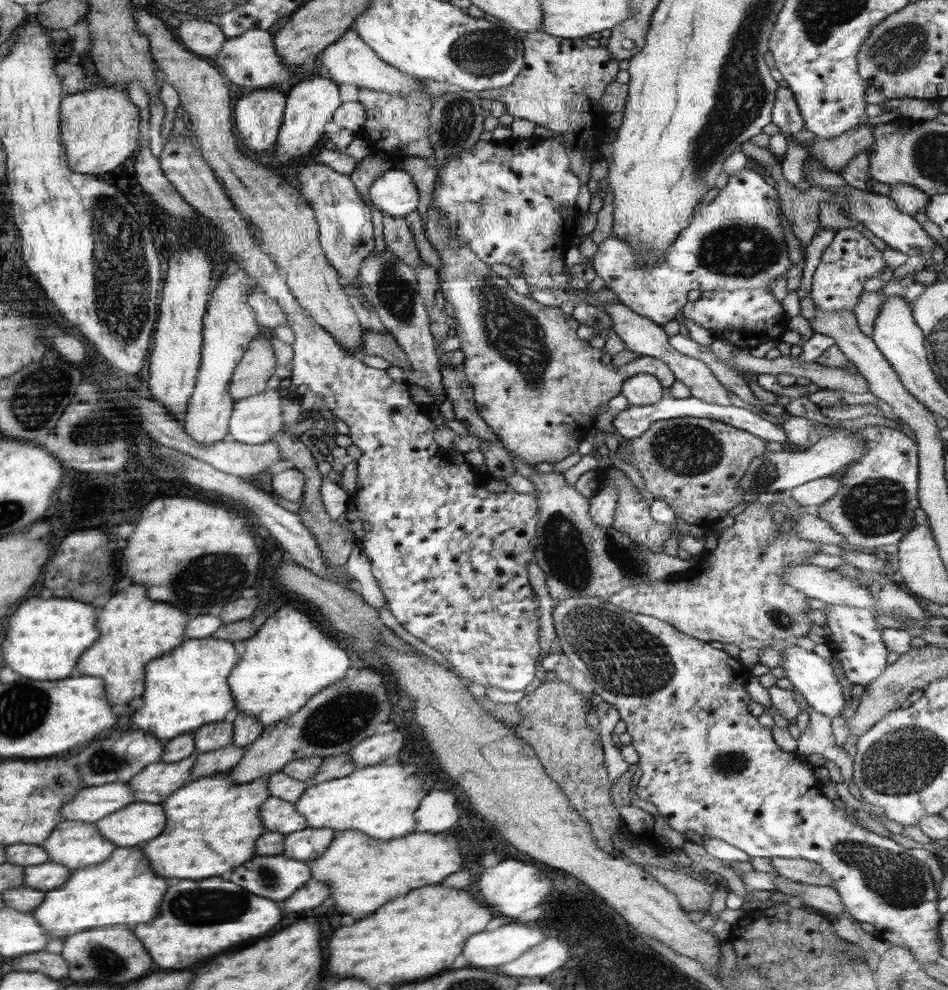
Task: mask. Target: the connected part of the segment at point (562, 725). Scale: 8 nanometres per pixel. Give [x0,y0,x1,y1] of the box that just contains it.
[515,681,621,854]

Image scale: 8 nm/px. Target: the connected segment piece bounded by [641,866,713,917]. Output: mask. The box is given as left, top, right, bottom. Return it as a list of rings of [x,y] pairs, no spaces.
[[[641,866],[646,869],[658,882],[661,882],[670,892],[673,892],[680,906],[692,915],[706,914],[710,909],[712,891],[708,884],[689,875],[656,866]]]

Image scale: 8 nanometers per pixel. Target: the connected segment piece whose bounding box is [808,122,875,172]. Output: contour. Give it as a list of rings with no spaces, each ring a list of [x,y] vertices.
[[[862,123],[840,136],[814,139],[808,155],[816,157],[834,172],[843,172],[845,166],[874,144],[873,125]]]

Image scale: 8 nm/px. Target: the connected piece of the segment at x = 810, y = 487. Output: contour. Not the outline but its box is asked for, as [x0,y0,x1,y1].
[789,476,843,509]

